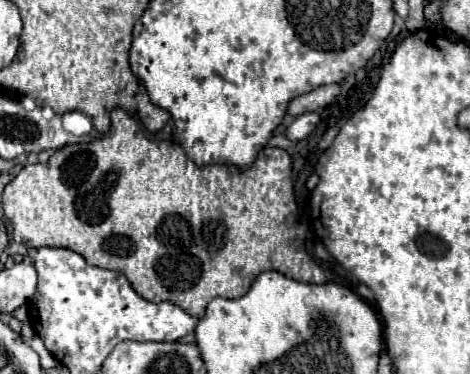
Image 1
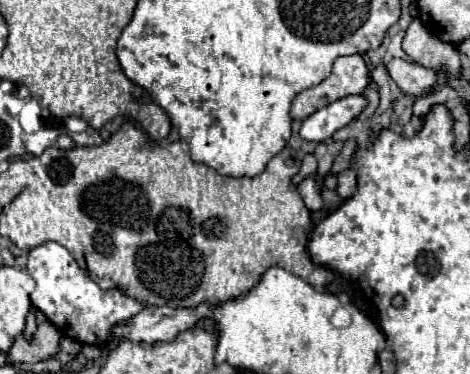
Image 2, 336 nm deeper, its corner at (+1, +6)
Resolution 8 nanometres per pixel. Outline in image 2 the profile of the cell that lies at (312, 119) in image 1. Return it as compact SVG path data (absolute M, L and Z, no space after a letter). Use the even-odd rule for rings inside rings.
M346 96L340 98L326 108L314 112L306 120L302 120L300 136L304 140L314 140L314 142L324 142L328 140L338 128L346 126L348 122L354 120L356 114L360 114L366 108L366 100L362 96Z

